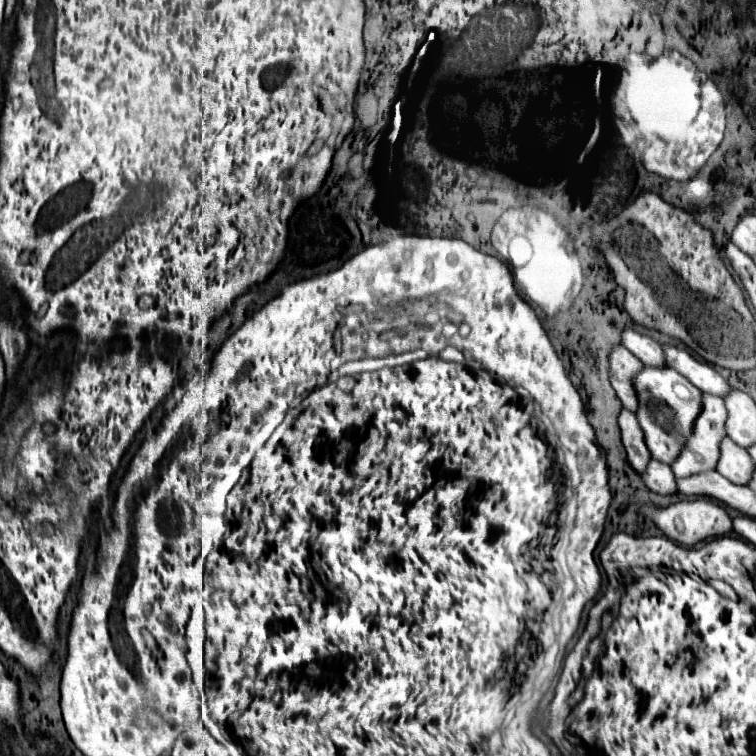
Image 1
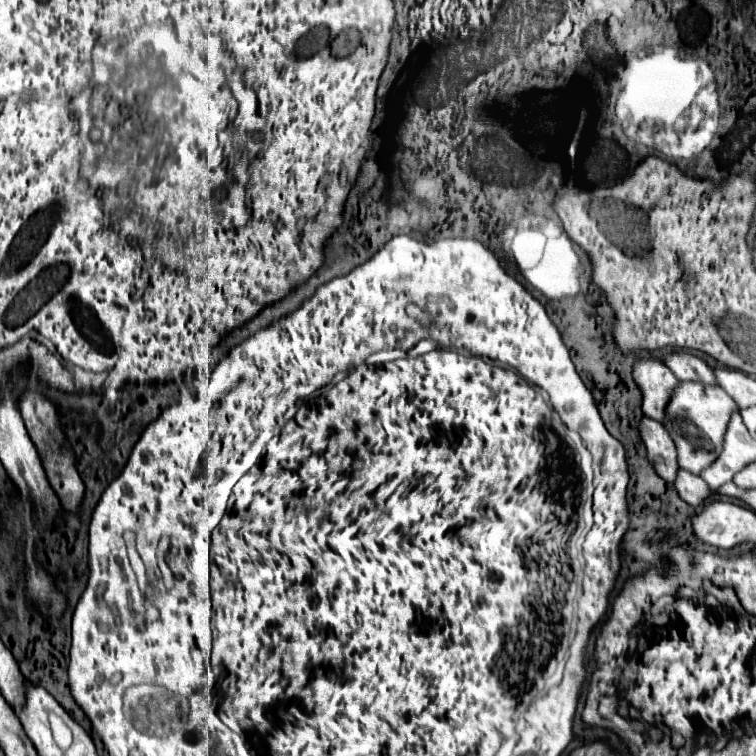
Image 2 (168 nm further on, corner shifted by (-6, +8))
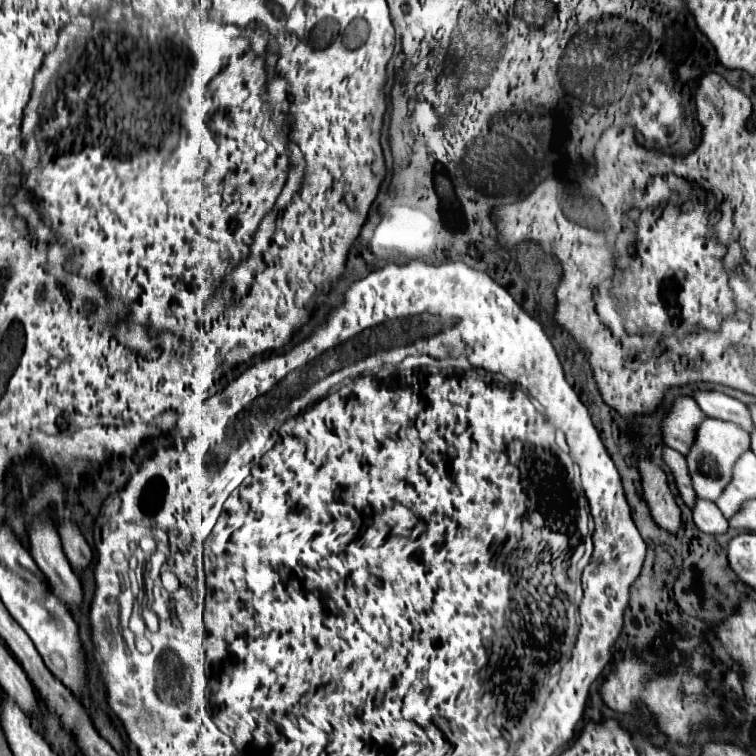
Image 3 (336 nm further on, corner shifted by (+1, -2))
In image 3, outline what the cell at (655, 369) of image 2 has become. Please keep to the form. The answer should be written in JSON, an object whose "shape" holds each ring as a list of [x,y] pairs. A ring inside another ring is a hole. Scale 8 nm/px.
{"shape":[[[688,396],[676,398],[674,408],[668,412],[662,424],[666,446],[686,456],[688,446],[692,444],[692,438],[696,438],[696,426],[700,426],[700,418],[706,418],[706,414],[696,406],[692,398]]]}

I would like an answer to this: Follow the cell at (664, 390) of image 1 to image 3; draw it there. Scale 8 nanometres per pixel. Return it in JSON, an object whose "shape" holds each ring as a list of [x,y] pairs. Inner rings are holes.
{"shape":[[[706,418],[696,432],[690,454],[686,456],[696,494],[704,500],[716,502],[716,498],[722,494],[724,486],[728,486],[728,480],[732,478],[732,466],[736,464],[736,458],[740,458],[744,450],[750,450],[750,436],[740,426],[716,418]]]}

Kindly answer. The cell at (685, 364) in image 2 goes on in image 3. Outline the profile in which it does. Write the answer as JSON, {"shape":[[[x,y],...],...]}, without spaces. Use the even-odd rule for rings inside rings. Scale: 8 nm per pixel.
{"shape":[[[694,392],[694,400],[698,402],[698,406],[706,412],[706,416],[710,418],[720,418],[724,422],[736,422],[740,428],[744,428],[748,434],[752,434],[754,424],[752,424],[752,416],[748,414],[748,408],[738,402],[732,396],[726,396],[724,392]]]}

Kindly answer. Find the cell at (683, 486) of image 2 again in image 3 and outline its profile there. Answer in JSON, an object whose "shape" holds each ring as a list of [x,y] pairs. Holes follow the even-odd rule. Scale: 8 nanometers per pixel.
{"shape":[[[696,500],[696,506],[692,510],[694,524],[706,532],[706,534],[726,534],[728,532],[728,520],[724,514],[720,514],[720,508],[714,502],[708,500]]]}

